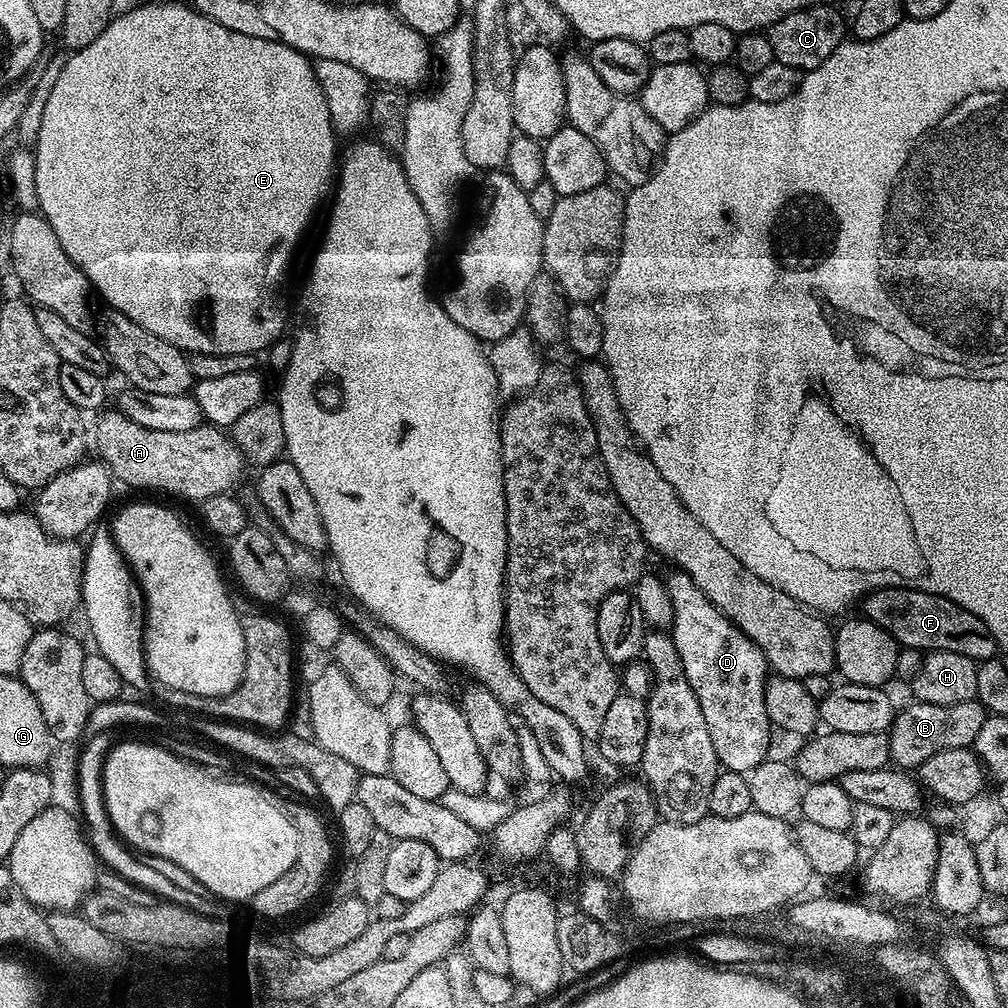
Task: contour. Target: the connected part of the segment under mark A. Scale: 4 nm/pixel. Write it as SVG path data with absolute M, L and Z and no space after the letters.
M108 411L96 424L94 448L100 451L99 459L119 483L121 480L132 488L153 488L156 492L185 496L193 502L223 496L239 486L246 461L227 431L215 426L177 432L150 430L130 422L120 412Z

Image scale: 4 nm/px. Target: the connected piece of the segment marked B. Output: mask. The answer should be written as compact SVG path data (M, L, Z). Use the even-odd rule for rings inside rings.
M977 699L958 702L954 706L934 706L933 704L912 702L909 708L904 708L901 712L899 709L895 713L891 729L888 732L891 763L901 770L916 770L919 769L922 762L926 762L926 758L930 758L942 750L972 748L978 738L978 730L982 730L985 715L986 709Z

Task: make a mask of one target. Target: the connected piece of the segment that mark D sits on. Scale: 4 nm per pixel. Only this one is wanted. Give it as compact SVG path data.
M677 571L676 576L667 577L668 593L674 602L674 622L670 635L682 658L686 678L702 706L702 716L706 718L706 728L710 730L710 742L714 742L714 754L720 760L721 769L730 772L753 772L762 761L769 759L768 743L772 740L774 725L766 714L764 685L770 679L770 669L762 650L738 626L734 626L721 612L694 586L686 573Z

